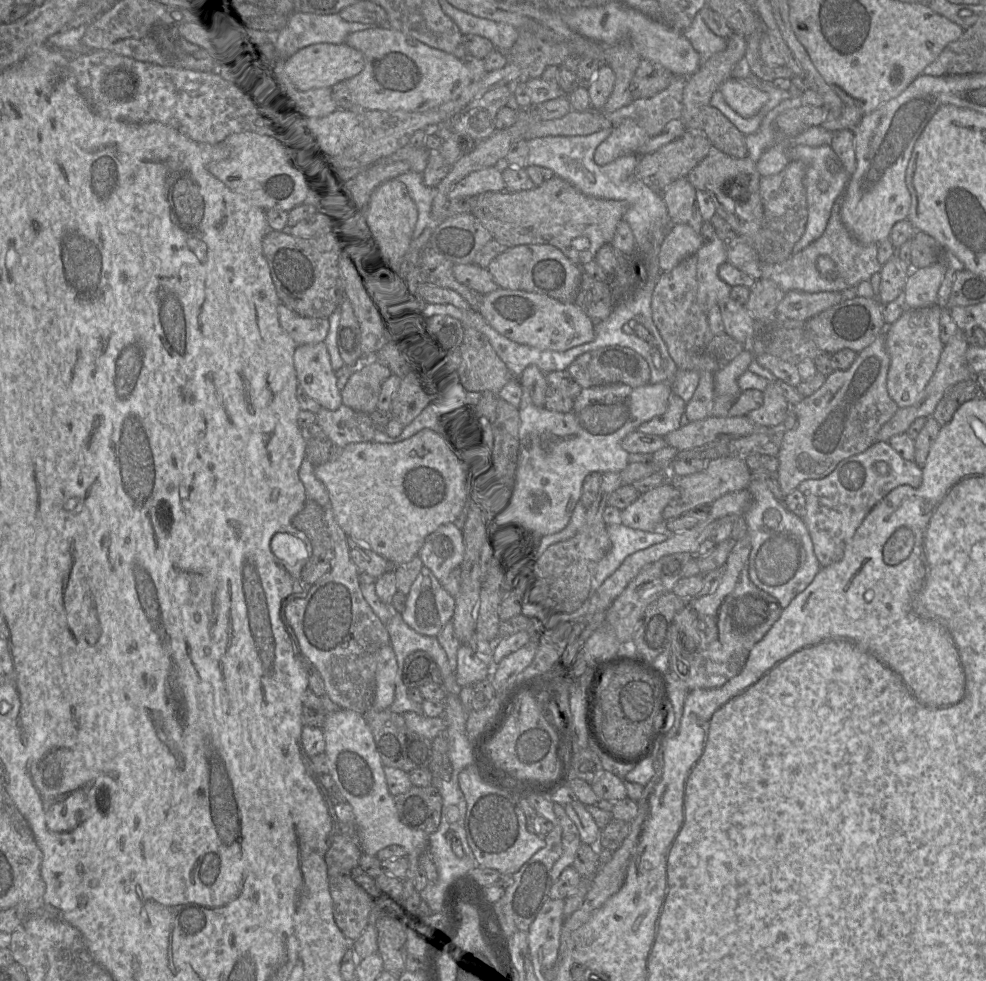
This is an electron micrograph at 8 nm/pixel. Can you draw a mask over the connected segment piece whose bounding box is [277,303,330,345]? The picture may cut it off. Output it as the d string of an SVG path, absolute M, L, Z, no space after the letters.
M281 303L277 307L277 312L281 327L297 345L325 341L330 326L328 319L302 317Z

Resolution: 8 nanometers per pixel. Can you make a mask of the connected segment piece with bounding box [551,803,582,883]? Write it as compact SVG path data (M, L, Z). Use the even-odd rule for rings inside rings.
M554 803L553 810L562 828L562 854L552 867L552 883L559 878L561 872L565 868L572 866L575 853L578 850L579 846L582 844L577 827L566 814L564 807L558 803Z

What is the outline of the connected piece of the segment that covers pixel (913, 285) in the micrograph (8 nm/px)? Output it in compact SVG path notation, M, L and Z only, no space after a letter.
M933 265L910 271L903 290L907 309L920 309L936 304L947 268L950 267Z

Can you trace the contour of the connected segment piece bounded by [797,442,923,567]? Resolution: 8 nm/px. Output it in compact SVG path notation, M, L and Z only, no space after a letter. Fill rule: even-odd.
M875 442L866 451L840 461L828 476L801 482L797 489L806 499L806 513L802 519L820 566L826 567L842 559L847 543L865 517L889 492L901 485L917 488L922 477L922 468L914 461L905 460L888 442ZM877 462L889 465L886 475L875 470Z

